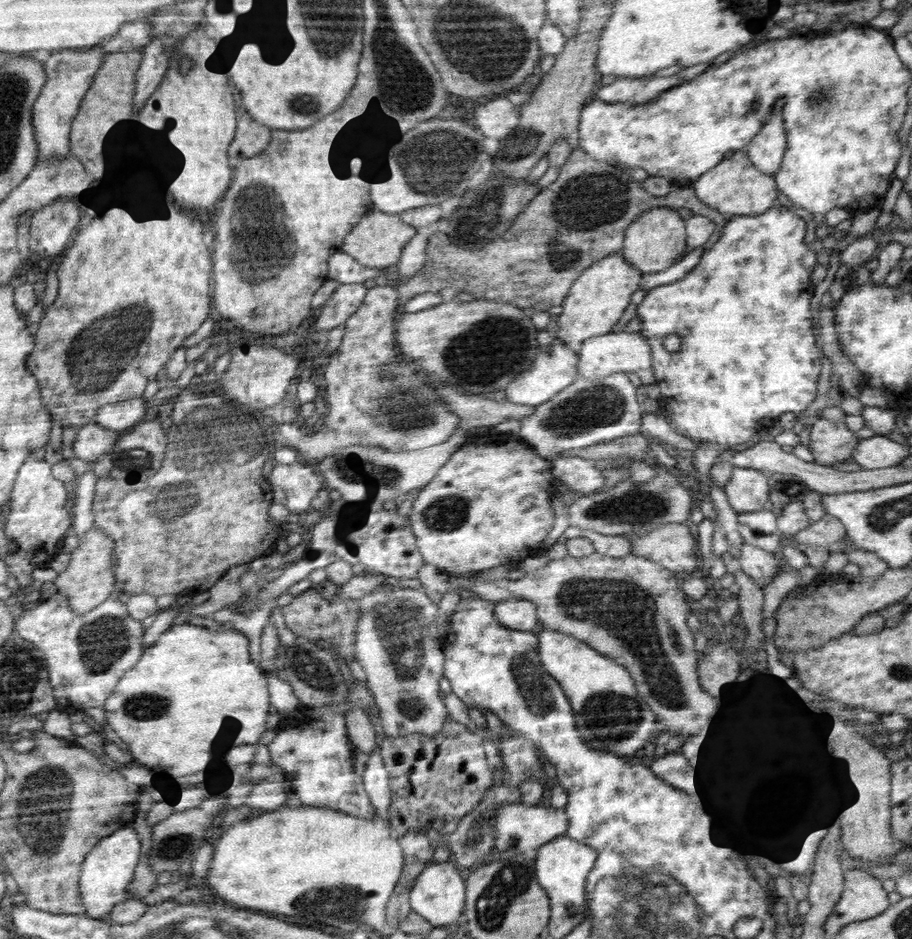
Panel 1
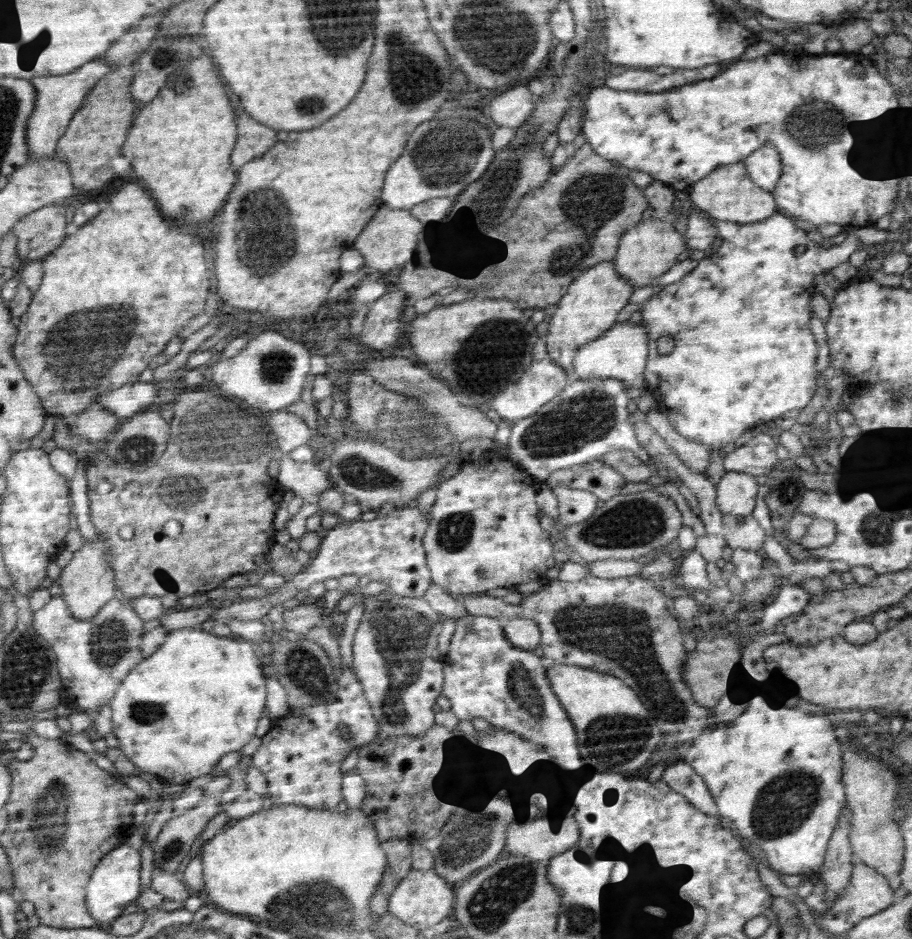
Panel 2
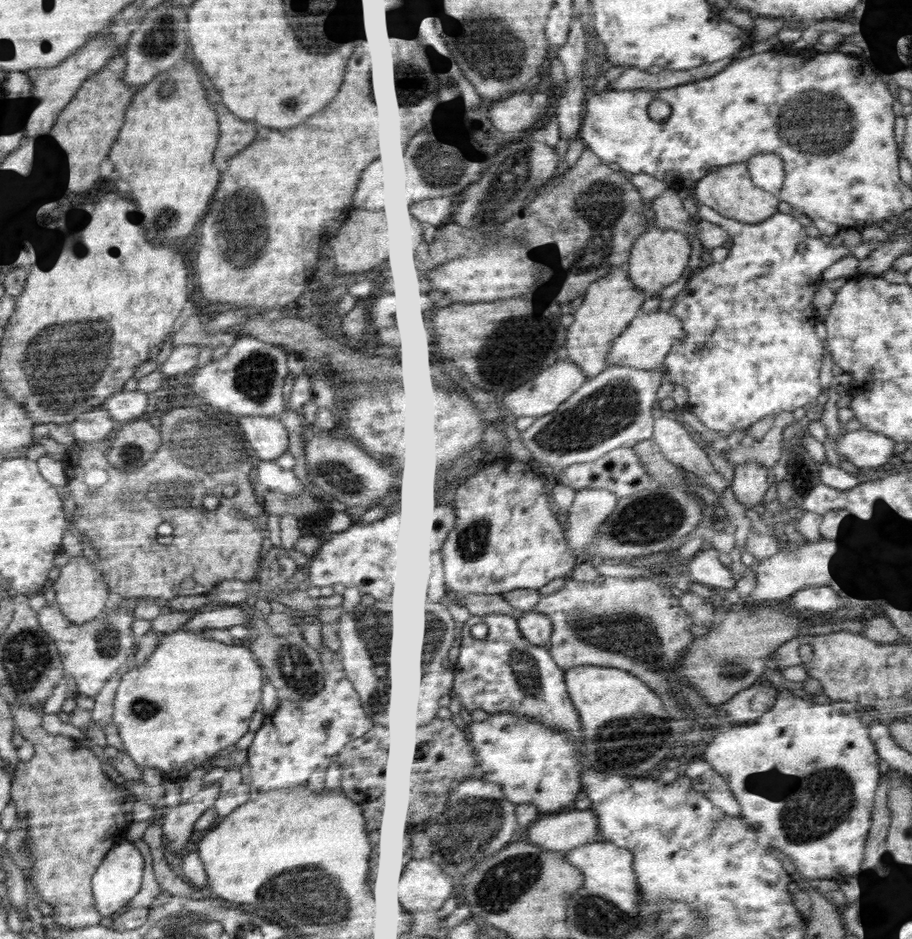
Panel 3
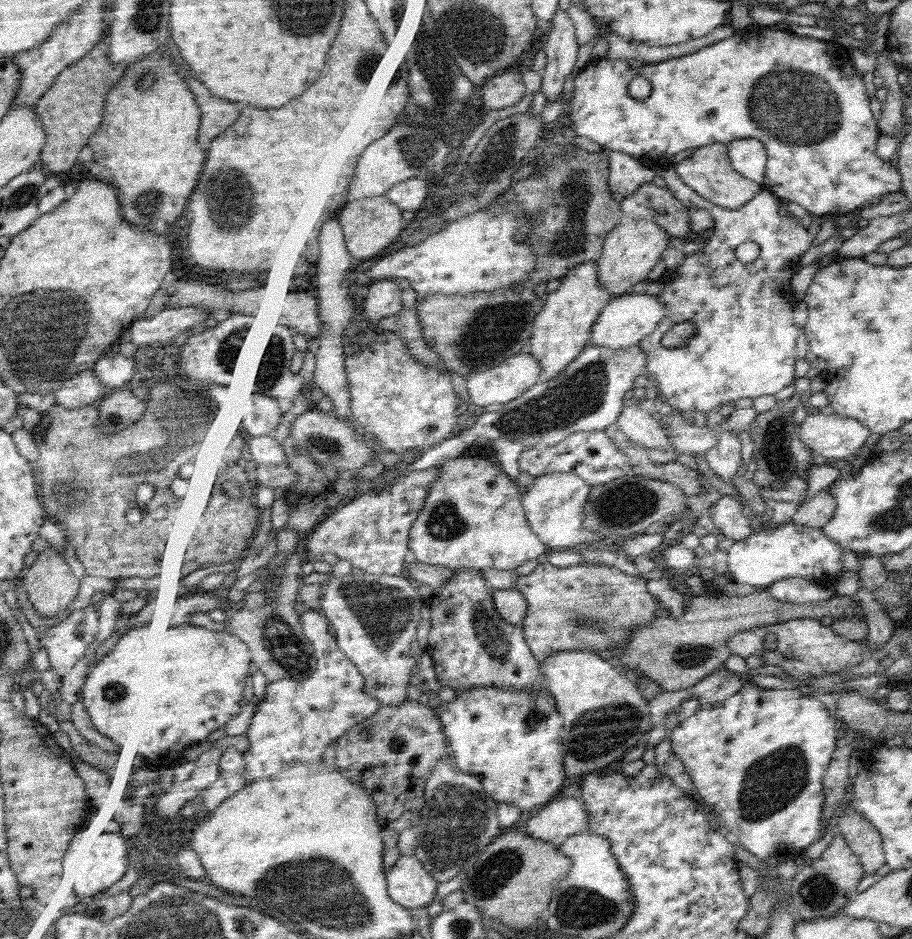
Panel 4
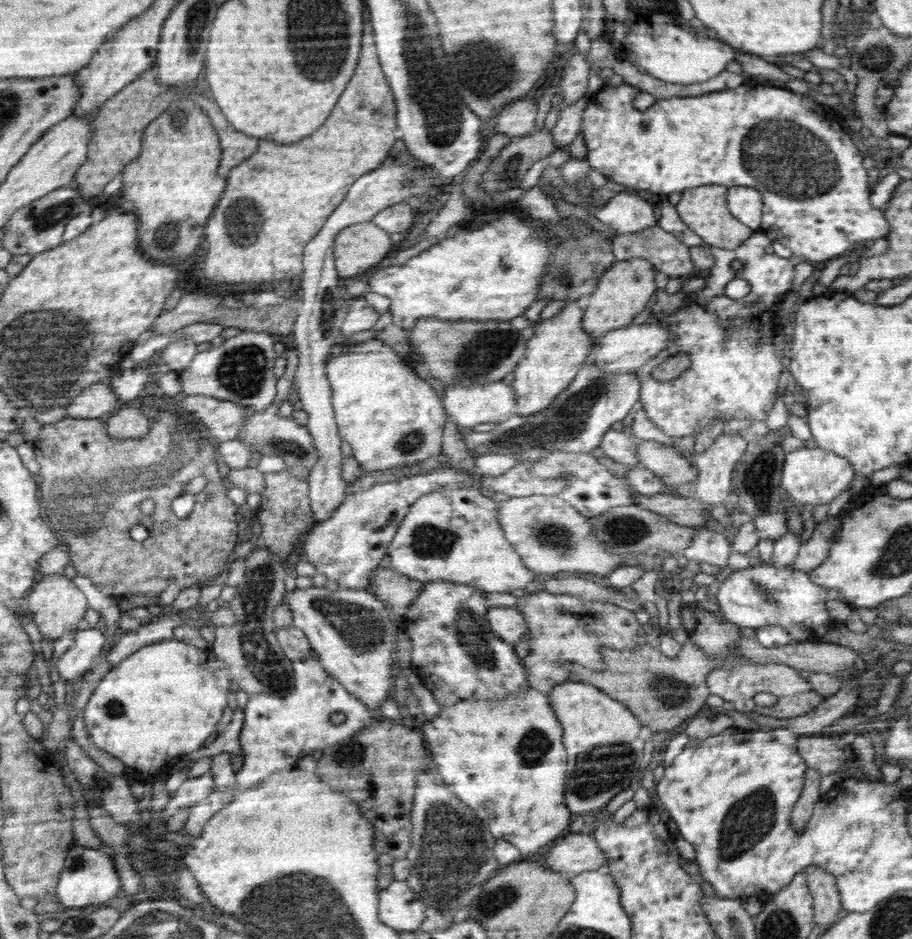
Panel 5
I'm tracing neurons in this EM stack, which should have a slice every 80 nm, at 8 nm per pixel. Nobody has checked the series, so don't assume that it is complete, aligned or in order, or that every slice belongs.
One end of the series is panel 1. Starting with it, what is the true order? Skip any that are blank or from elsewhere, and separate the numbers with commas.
1, 2, 3, 4, 5

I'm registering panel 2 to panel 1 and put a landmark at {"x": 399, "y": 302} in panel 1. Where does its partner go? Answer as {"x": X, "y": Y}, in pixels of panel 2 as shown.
{"x": 410, "y": 300}

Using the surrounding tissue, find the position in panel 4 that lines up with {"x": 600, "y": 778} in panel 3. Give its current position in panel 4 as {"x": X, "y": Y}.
{"x": 576, "y": 766}

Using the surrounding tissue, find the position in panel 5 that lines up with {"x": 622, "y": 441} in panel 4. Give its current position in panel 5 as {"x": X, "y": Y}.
{"x": 609, "y": 470}

